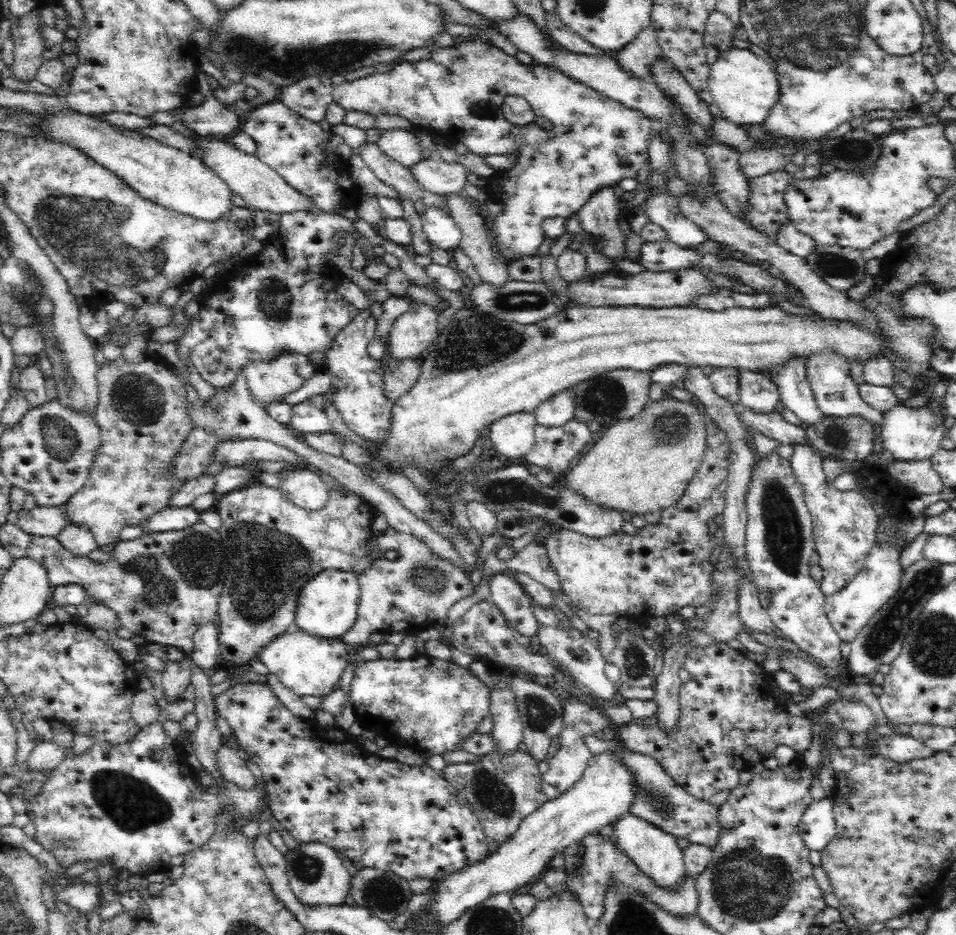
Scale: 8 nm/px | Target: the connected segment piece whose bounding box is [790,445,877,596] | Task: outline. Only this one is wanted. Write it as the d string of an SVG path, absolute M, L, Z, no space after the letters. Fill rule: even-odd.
M793 446L790 458L792 470L800 483L802 498L812 519L814 551L820 558L821 592L826 596L836 594L846 587L862 570L876 545L876 512L872 505L856 490L840 491L826 481L824 466L809 446Z

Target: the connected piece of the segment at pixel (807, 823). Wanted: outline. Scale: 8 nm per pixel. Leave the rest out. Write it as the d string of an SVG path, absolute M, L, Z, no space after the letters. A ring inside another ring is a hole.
M830 797L813 801L800 817L797 831L808 851L822 851L835 835L835 822Z

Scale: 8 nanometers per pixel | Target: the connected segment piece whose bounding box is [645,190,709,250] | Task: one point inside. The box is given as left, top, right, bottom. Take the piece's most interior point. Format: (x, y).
(661, 209)

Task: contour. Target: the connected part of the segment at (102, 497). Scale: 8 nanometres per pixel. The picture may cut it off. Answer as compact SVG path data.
M148 354L144 361L136 364L127 364L121 355L113 362L106 361L98 366L96 379L100 400L94 419L99 428L99 445L84 486L61 507L68 524L85 526L93 534L99 550L113 548L121 540L120 532L126 526L141 527L142 522L148 522L167 506L170 496L186 482L171 478L167 472L167 462L192 430L185 411L185 385L172 373L172 368L155 354Z

